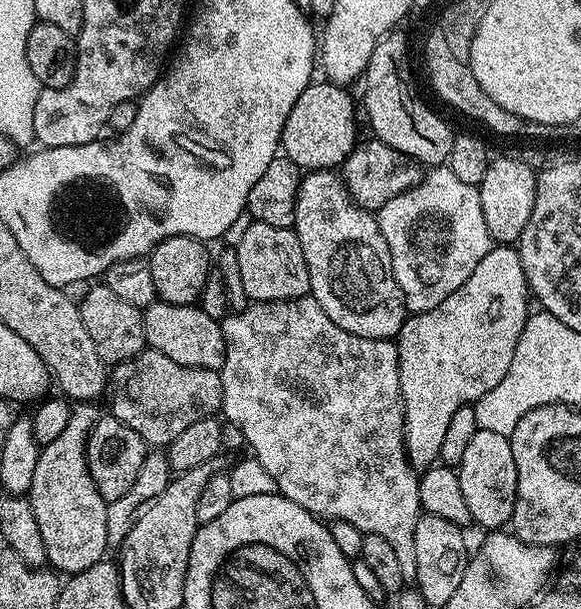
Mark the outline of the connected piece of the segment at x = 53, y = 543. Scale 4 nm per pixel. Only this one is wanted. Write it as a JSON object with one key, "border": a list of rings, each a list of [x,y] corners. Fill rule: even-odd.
{"border":[[[90,401],[72,404],[69,424],[53,443],[40,448],[33,474],[29,500],[33,515],[37,515],[41,540],[45,542],[47,565],[63,575],[85,571],[85,567],[93,567],[93,563],[104,560],[109,552],[105,531],[108,502],[97,491],[87,466],[87,440],[99,422],[99,407]]]}

